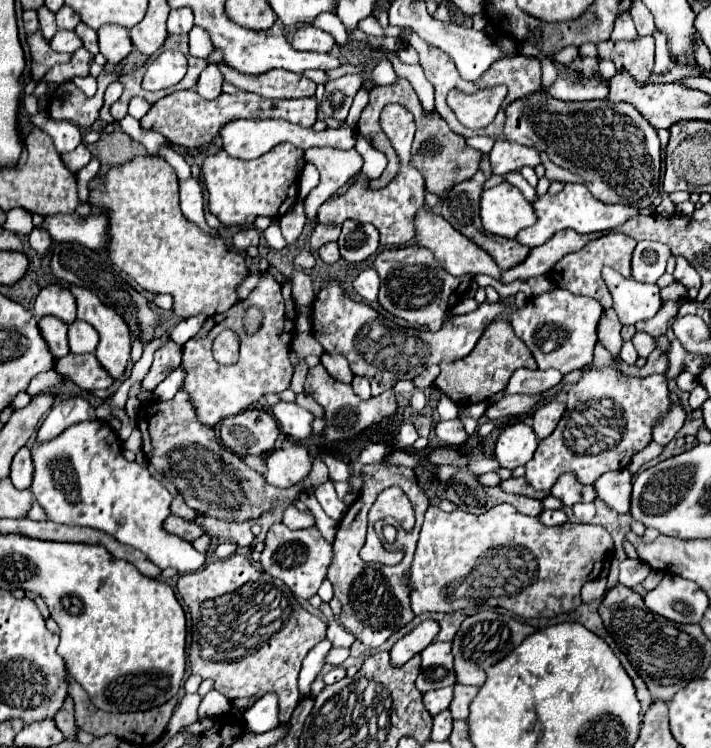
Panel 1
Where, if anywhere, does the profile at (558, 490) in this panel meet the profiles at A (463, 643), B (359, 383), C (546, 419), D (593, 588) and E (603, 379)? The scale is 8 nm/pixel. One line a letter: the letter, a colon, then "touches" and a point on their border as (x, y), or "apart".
A: apart
B: apart
C: apart
D: apart
E: touches (575, 475)

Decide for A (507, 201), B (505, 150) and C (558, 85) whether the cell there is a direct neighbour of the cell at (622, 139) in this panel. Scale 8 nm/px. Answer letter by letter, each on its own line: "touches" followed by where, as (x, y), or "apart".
A: apart
B: touches (535, 151)
C: touches (578, 101)

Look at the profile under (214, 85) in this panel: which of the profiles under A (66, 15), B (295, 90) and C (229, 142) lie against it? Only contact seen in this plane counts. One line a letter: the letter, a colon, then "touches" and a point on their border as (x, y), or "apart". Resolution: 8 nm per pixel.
A: apart
B: touches (221, 73)
C: apart

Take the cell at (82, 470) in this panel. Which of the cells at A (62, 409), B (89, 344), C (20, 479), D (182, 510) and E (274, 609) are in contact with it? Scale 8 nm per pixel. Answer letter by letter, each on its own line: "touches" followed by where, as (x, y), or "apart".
A: touches (63, 430)
B: apart
C: touches (33, 466)
D: touches (169, 506)
E: touches (193, 571)

